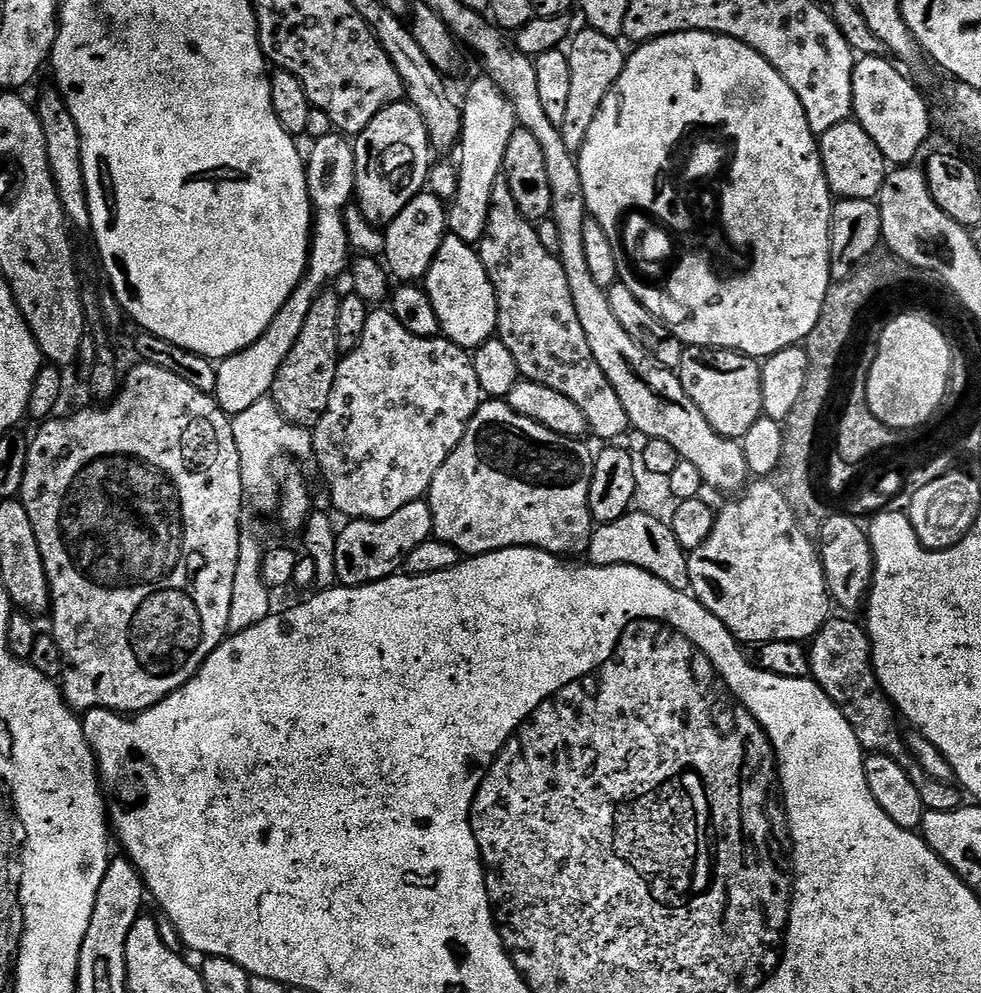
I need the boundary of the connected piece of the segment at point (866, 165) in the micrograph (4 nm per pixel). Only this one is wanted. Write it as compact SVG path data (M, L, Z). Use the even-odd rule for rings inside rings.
M855 119L842 122L818 137L818 143L826 182L833 197L842 200L876 200L879 197L890 168L882 150L874 146L874 138L866 134L861 124Z

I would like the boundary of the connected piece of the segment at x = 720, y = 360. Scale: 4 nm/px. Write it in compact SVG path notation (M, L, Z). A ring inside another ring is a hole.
M685 347L678 375L686 394L702 410L706 422L723 436L742 438L762 419L762 364L757 357L742 352L729 352L726 348Z

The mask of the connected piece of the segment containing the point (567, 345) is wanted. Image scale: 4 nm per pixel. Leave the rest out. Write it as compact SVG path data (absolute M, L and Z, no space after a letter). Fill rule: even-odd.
M503 178L494 186L494 194L490 194L490 218L478 251L498 302L498 339L506 342L510 354L514 354L514 362L518 362L521 377L542 386L550 386L550 390L558 390L558 394L566 394L566 398L570 398L570 402L574 402L574 406L578 406L578 410L582 410L588 419L591 435L604 440L600 442L619 441L616 439L620 435L621 439L629 431L628 415L626 410L622 410L618 394L614 394L614 386L610 386L610 378L602 374L602 366L598 366L598 361L590 351L590 342L586 342L582 322L578 322L578 313L574 310L574 298L570 298L566 270L562 270L559 255L542 246L542 238L538 238L536 233L536 224L527 220L518 210L518 202L514 202L514 194L510 194L510 186Z

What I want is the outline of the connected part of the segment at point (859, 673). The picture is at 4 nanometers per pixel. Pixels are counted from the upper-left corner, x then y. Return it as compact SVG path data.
M852 618L844 619L848 620L829 619L811 641L811 679L815 680L820 689L840 707L840 713L846 718L846 722L850 722L863 748L892 757L894 762L898 762L898 766L902 766L902 770L906 770L910 782L914 782L918 794L922 797L927 811L937 812L961 807L961 789L955 783L947 784L946 781L931 776L912 757L911 750L904 745L896 705L889 700L883 688L880 687L880 679L876 676L876 668L872 664L872 642L868 638L865 625L855 624L852 621L855 619Z

